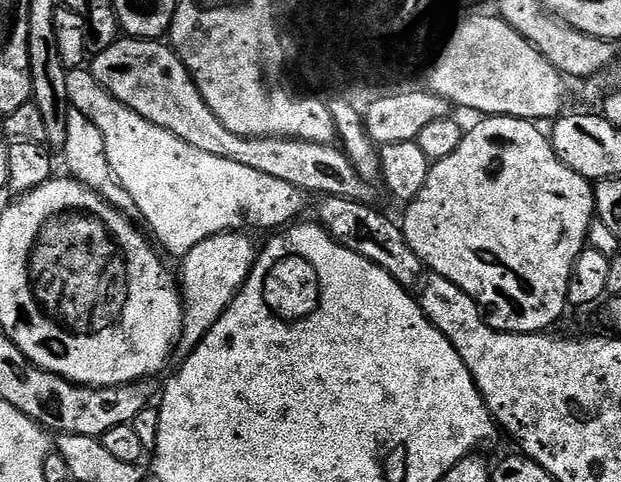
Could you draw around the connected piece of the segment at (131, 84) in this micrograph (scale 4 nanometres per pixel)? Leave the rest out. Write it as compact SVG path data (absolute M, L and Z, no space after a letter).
M118 39L110 47L95 54L90 72L92 77L114 99L142 115L150 123L170 131L178 139L206 151L206 155L218 155L218 159L230 159L230 163L242 163L242 167L254 167L262 175L274 175L285 183L304 190L305 194L320 193L329 197L358 201L371 206L373 186L363 181L348 162L343 149L335 144L319 145L309 141L294 141L284 137L239 137L234 135L210 111L175 49L156 39Z

